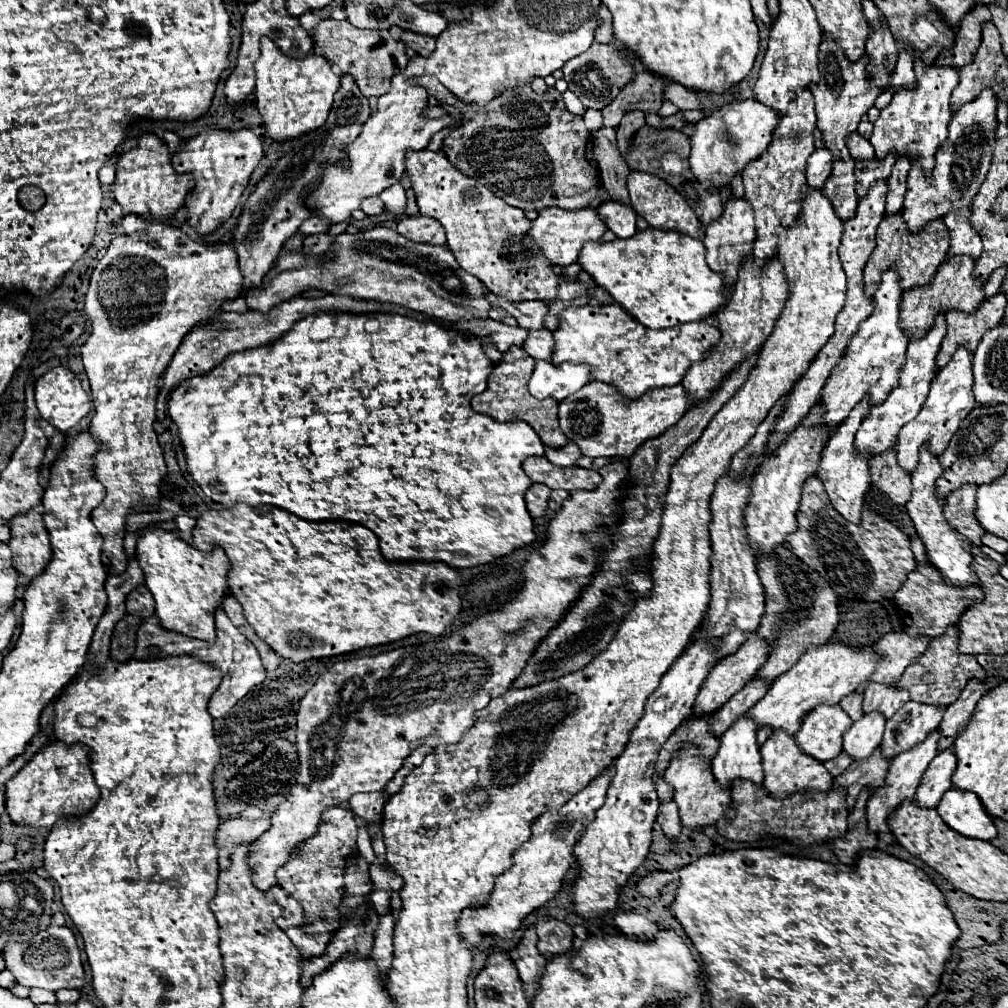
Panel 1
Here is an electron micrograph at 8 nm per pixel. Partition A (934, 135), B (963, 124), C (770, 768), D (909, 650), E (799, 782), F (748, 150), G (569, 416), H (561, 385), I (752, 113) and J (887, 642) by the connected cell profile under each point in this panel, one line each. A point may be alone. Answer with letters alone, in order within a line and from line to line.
A
B
C E
D J
F I
G
H

